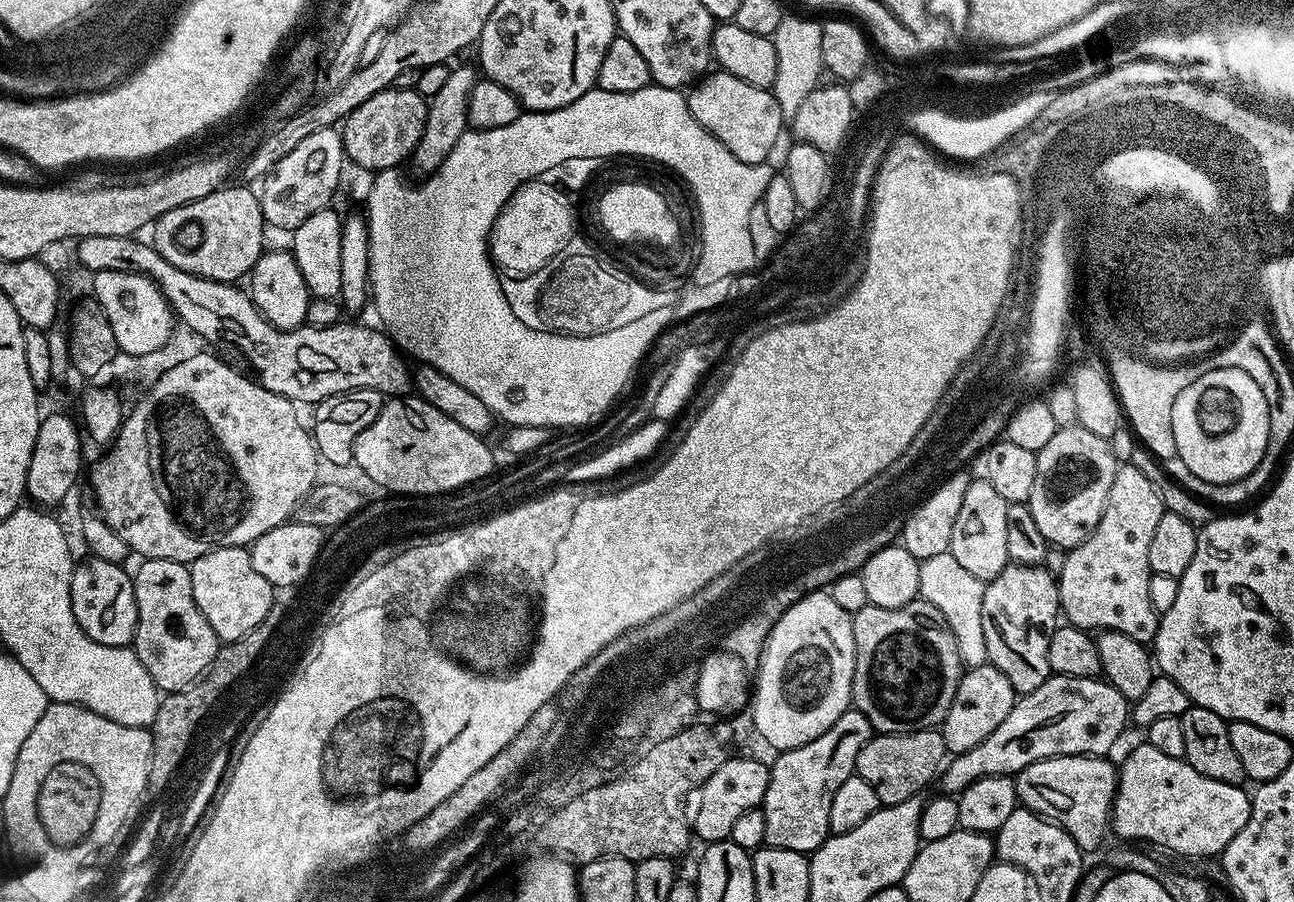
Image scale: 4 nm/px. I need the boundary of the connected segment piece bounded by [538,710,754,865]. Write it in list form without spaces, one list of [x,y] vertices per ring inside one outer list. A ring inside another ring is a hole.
[[[748,710],[738,711],[716,721],[717,724],[696,724],[693,728],[685,727],[673,737],[658,742],[639,758],[633,759],[619,778],[607,781],[597,789],[587,790],[568,805],[562,806],[539,831],[539,842],[541,840],[548,847],[545,849],[549,853],[558,853],[572,862],[580,860],[581,865],[589,864],[591,860],[603,856],[621,856],[633,862],[655,856],[679,858],[678,856],[687,850],[688,836],[690,837],[690,816],[686,811],[690,797],[696,789],[704,785],[706,778],[710,778],[710,774],[714,774],[714,770],[718,770],[718,766],[722,766],[722,762],[731,760],[737,755],[739,748],[736,747],[748,735],[751,737],[754,732],[752,714]]]

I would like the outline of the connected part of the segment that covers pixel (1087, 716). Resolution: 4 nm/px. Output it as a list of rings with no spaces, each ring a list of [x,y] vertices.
[[[1049,676],[1038,690],[1020,696],[1002,726],[969,752],[947,761],[938,784],[948,794],[959,794],[983,776],[1012,776],[1026,766],[1051,756],[1103,756],[1116,744],[1130,720],[1130,702],[1103,678]]]

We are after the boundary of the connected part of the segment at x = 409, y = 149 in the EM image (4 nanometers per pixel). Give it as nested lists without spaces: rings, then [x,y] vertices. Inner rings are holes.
[[[391,87],[374,94],[374,98],[366,98],[358,110],[354,110],[342,121],[342,135],[344,137],[344,155],[360,168],[369,168],[369,173],[384,172],[387,168],[399,169],[400,163],[407,161],[418,146],[422,138],[422,130],[426,126],[428,100],[415,88]]]

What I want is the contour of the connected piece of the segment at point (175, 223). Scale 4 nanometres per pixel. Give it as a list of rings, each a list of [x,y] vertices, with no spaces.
[[[225,186],[198,202],[166,210],[166,214],[151,225],[150,240],[158,254],[178,266],[178,270],[231,284],[240,282],[243,276],[245,279],[265,251],[264,231],[266,225],[259,195],[253,189],[251,192],[248,188]]]

